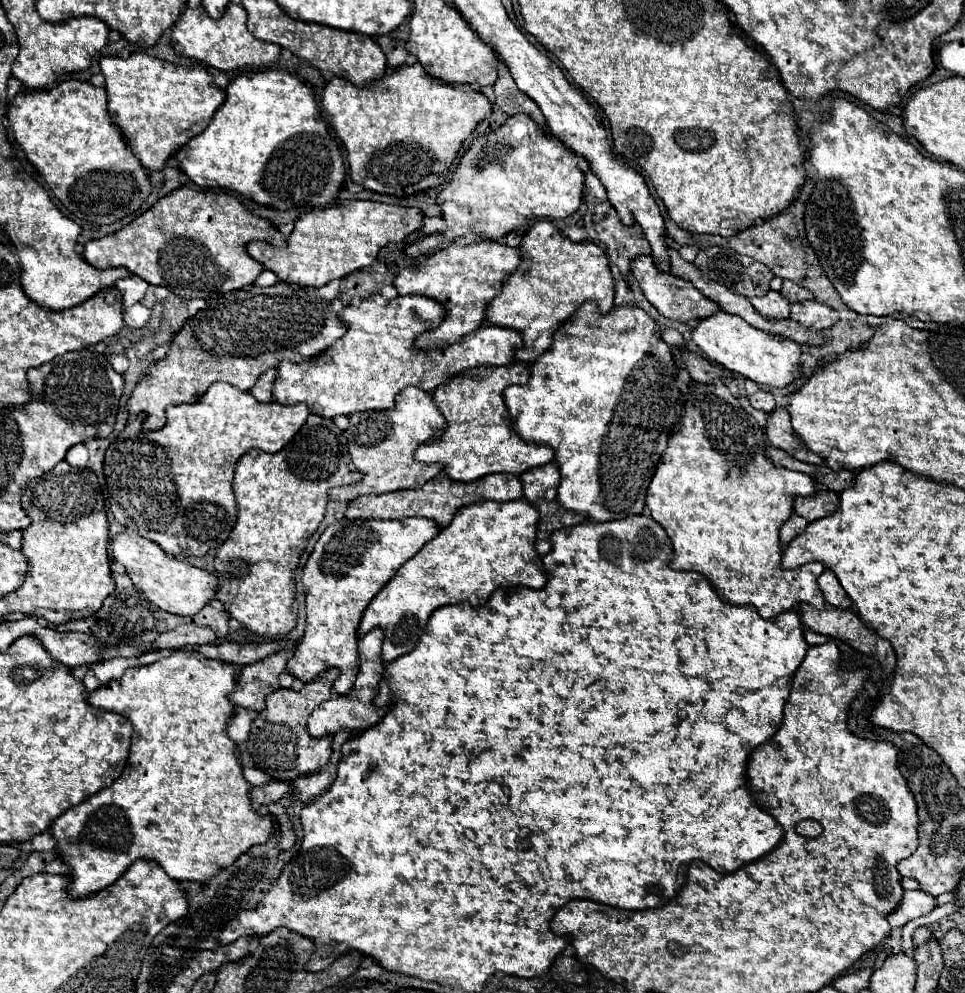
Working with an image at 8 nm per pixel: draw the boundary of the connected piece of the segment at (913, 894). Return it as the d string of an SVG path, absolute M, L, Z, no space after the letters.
M905 891L897 909L887 915L887 921L891 923L891 927L903 927L911 919L927 915L929 911L933 911L933 907L935 907L935 897L921 891Z

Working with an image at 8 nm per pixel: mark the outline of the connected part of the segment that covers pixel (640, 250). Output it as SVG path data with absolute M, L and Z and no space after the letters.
M593 171L585 173L585 203L587 203L587 215L585 215L585 231L587 239L593 243L601 243L607 251L607 257L613 265L619 267L621 273L629 273L629 265L639 255L651 255L651 247L641 231L641 227L627 227L619 221L617 211L611 207L611 203L605 197L605 187L597 181Z

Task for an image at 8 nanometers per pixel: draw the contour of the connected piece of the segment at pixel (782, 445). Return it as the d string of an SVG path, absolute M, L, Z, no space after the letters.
M775 409L771 415L769 415L769 423L767 423L767 429L765 429L765 435L769 439L771 445L787 451L791 457L803 461L803 463L813 463L813 465L821 465L823 459L809 451L801 439L797 437L797 433L793 431L791 427L791 415L787 409Z

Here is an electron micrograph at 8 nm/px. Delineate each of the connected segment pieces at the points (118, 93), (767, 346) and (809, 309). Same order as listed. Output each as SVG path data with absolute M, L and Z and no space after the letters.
M133 53L127 59L103 57L101 71L107 81L105 89L109 99L109 115L115 117L115 125L121 129L133 155L141 161L145 169L151 169L151 171L161 171L171 155L175 155L191 137L199 135L207 127L207 123L211 121L211 115L225 101L225 91L215 85L207 69L203 67L191 69L183 65L173 65L163 59L151 57L147 53Z
M717 311L715 315L699 321L699 325L693 329L693 341L697 347L715 363L723 365L731 373L751 379L759 385L767 387L787 387L797 377L801 377L801 345L781 337L771 335L765 331L759 331L755 327L749 327L743 319L737 315L727 315L723 311Z
M799 301L791 305L791 319L805 327L813 327L817 331L829 329L839 321L839 315L825 303L817 301Z

